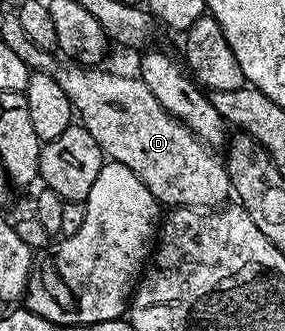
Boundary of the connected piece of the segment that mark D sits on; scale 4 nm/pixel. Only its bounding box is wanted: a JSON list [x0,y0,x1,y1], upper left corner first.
[53,67,231,207]

